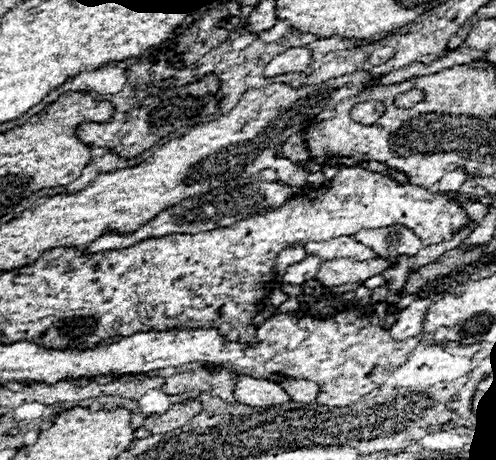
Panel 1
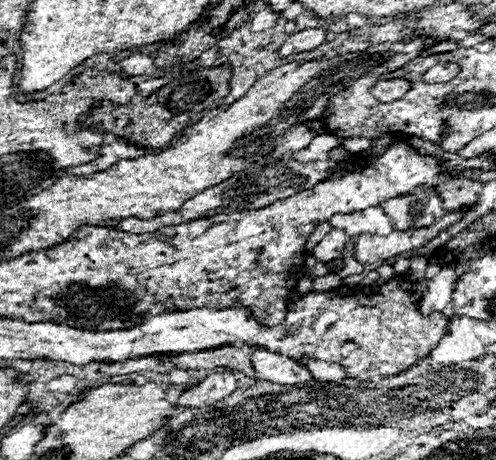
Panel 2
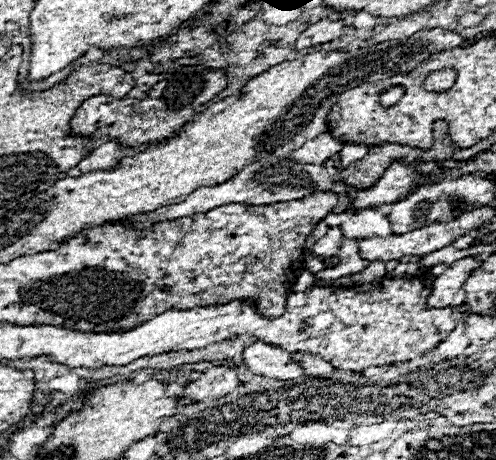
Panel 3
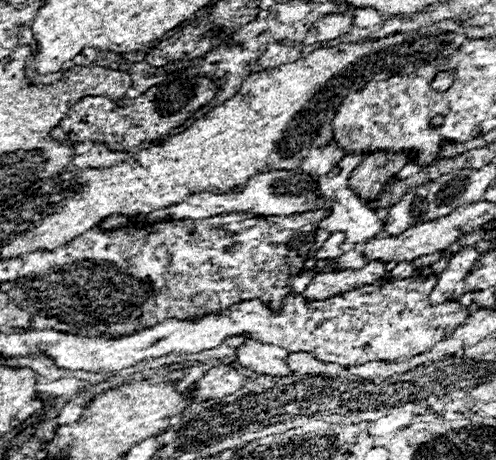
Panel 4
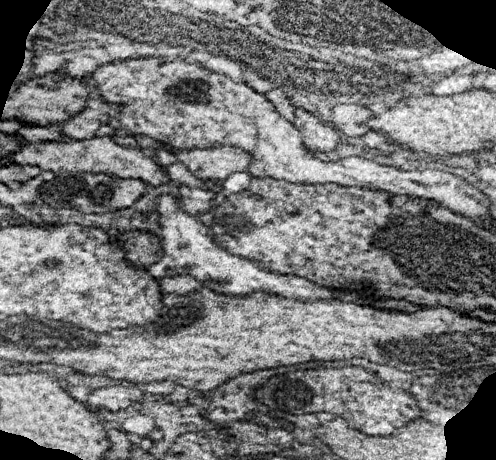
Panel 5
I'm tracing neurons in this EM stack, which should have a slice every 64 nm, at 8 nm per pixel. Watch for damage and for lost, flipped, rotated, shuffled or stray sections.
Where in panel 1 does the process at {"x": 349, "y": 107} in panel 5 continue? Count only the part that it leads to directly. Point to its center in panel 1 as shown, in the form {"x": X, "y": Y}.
{"x": 179, "y": 416}

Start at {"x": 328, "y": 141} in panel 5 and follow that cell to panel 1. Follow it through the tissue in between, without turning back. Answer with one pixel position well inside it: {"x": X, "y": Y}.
{"x": 255, "y": 393}

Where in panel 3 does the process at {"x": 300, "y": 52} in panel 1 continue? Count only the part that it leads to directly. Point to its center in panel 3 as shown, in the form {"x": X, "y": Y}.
{"x": 326, "y": 31}

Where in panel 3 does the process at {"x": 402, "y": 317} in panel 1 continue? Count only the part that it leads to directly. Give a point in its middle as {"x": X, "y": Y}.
{"x": 446, "y": 286}

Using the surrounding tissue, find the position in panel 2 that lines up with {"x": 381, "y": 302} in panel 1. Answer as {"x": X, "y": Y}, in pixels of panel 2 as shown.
{"x": 403, "y": 281}

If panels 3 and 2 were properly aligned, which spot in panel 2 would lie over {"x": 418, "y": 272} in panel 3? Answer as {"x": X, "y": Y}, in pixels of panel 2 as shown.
{"x": 413, "y": 272}

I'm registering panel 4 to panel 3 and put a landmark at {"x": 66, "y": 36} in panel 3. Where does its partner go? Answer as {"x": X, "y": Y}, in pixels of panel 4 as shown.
{"x": 68, "y": 39}

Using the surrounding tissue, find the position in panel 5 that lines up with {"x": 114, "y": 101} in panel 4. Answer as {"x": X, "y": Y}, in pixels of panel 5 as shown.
{"x": 339, "y": 416}

